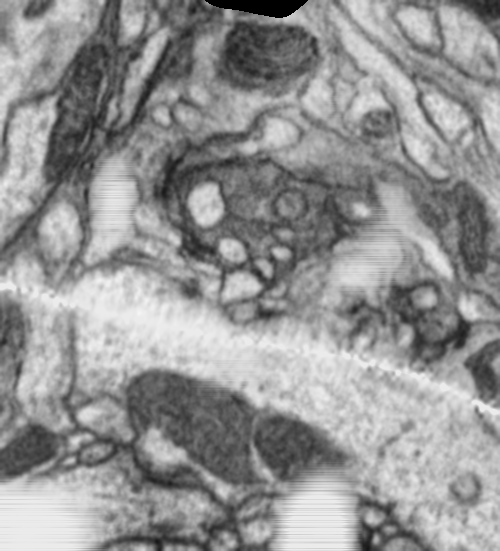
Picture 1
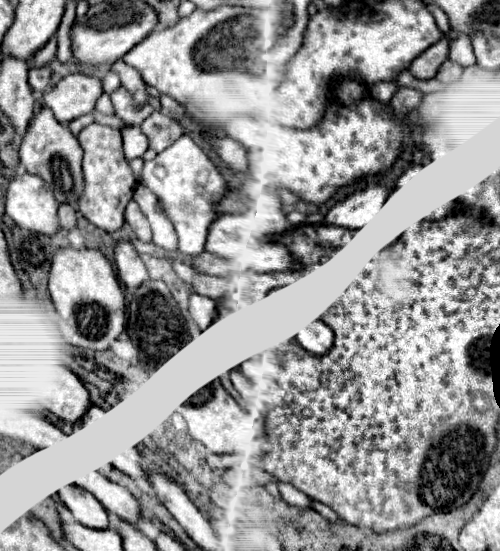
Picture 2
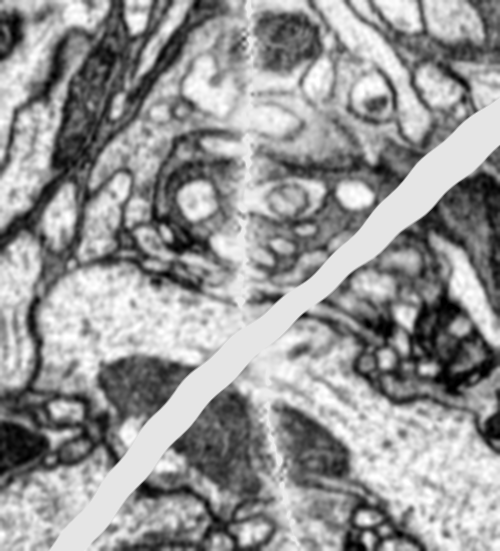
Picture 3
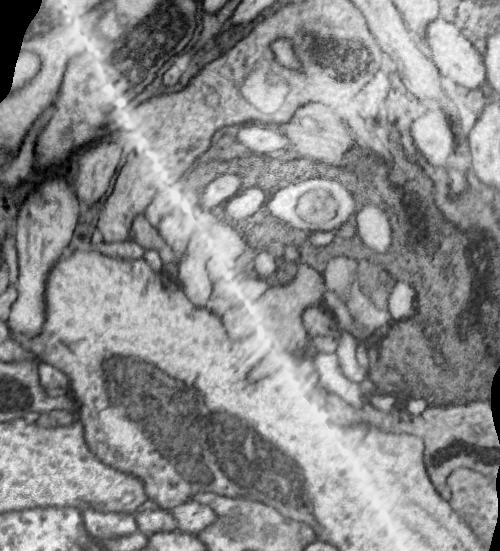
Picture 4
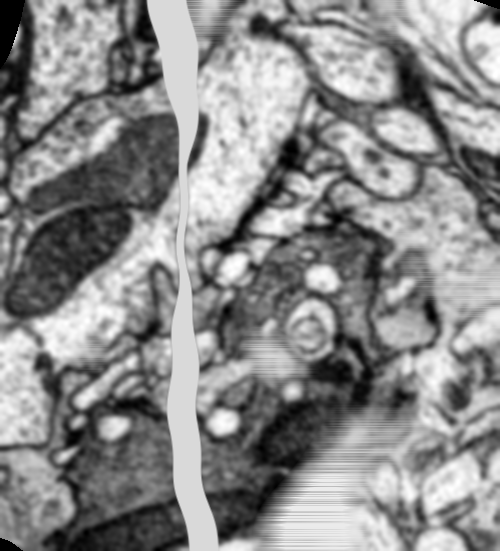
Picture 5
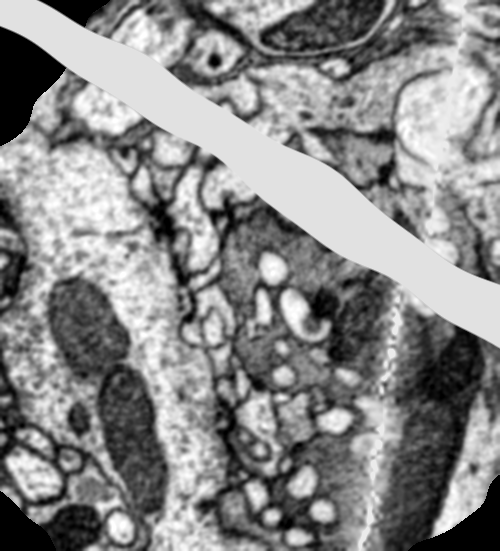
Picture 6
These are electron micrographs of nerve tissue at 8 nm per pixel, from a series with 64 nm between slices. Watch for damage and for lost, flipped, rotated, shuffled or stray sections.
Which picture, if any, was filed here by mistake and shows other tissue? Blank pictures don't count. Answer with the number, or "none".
2

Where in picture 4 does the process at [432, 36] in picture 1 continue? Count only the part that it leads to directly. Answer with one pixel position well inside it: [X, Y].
[455, 57]

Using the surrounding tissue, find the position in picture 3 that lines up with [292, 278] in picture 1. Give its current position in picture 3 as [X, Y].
[295, 268]

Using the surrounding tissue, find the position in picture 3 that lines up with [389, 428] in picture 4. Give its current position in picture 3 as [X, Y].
[446, 410]

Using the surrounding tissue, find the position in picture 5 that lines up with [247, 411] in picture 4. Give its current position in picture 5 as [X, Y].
[116, 261]

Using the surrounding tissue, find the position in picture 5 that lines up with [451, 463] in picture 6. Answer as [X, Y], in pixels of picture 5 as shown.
[173, 544]

